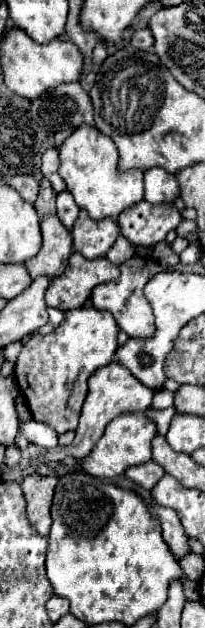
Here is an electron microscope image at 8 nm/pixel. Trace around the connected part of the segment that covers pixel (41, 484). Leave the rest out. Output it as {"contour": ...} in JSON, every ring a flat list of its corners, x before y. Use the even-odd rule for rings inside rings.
{"contour":[[29,474,21,484,23,494,27,498,27,516,41,536,47,536,51,528,49,510,51,510,51,500,53,500,53,490,57,486,57,480,59,476,55,474,49,476]]}

